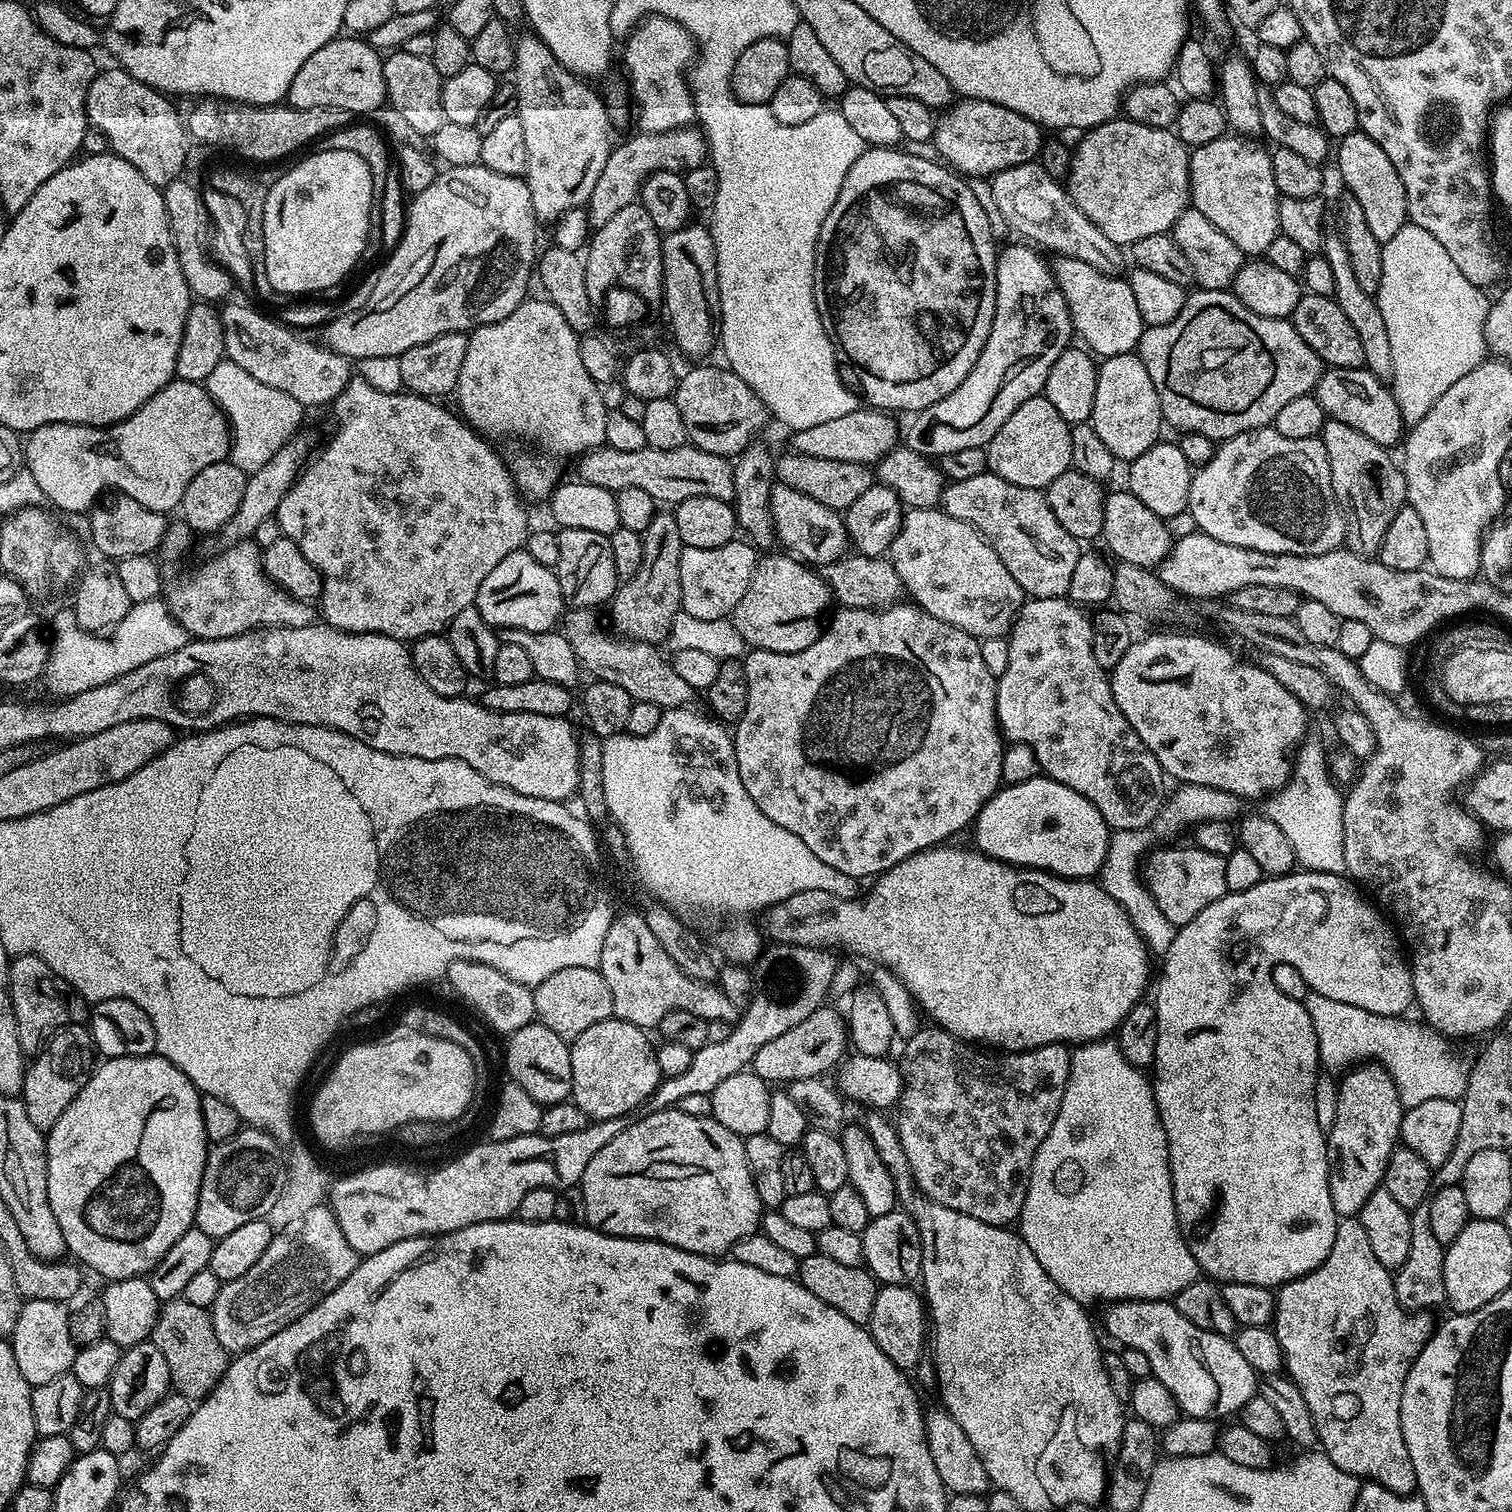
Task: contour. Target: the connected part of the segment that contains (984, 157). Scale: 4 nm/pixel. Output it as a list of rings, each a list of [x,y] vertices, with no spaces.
[[[967,98],[957,99],[943,109],[936,122],[934,137],[935,155],[947,167],[968,178],[991,178],[1010,166],[1033,163],[1039,157],[1044,141],[1040,125],[1030,122],[1030,118],[1022,118],[1022,114],[1014,114],[1014,110],[1006,110],[1006,106],[994,102]]]

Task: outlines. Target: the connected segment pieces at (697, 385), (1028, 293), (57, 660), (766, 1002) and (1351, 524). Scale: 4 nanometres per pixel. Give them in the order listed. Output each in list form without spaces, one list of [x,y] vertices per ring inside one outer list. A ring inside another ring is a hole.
[[[708,362],[692,366],[685,376],[683,373],[677,379],[674,399],[682,413],[682,422],[686,422],[690,444],[727,458],[735,458],[755,437],[752,435],[770,420],[767,406],[727,366],[711,368]]]
[[[1024,242],[1016,243],[1020,244],[1012,244],[1009,248],[1001,247],[996,258],[994,322],[990,326],[986,346],[982,346],[982,354],[978,354],[978,362],[974,362],[970,374],[966,374],[958,390],[946,394],[946,398],[934,402],[934,406],[924,408],[911,417],[912,425],[906,428],[906,444],[907,447],[918,450],[918,454],[939,458],[954,454],[954,450],[967,450],[970,446],[983,448],[988,445],[994,434],[998,434],[1002,422],[1006,422],[1006,418],[1010,418],[1010,414],[1014,414],[1014,410],[1018,410],[1022,402],[1043,393],[1050,366],[1054,366],[1054,362],[1058,362],[1060,355],[1073,343],[1072,315],[1068,313],[1068,303],[1058,282],[1052,277],[1049,261],[1044,261],[1035,247]]]
[[[160,598],[133,604],[124,621],[111,629],[111,636],[112,640],[107,640],[107,635],[88,632],[71,610],[58,613],[52,624],[50,620],[50,647],[42,680],[56,695],[53,697],[67,698],[94,690],[94,686],[102,686],[122,674],[130,674],[130,670],[138,670],[138,666],[146,666],[146,662],[154,662],[154,658],[166,658],[166,654],[182,650],[190,639],[188,631]]]
[[[772,942],[761,951],[760,957],[751,965],[752,1001],[743,1009],[742,1015],[730,1030],[726,1042],[714,1042],[702,1046],[692,1053],[690,1070],[681,1076],[661,1079],[650,1101],[653,1109],[676,1106],[680,1098],[689,1094],[710,1094],[730,1074],[745,1071],[751,1065],[754,1054],[766,1046],[766,1042],[786,1034],[798,1022],[803,1022],[825,1003],[832,992],[832,979],[838,967],[838,960],[828,950],[817,950]]]
[[[1325,419],[1318,439],[1326,446],[1326,458],[1332,471],[1332,485],[1338,506],[1344,515],[1344,544],[1349,552],[1375,557],[1382,546],[1394,514],[1405,507],[1408,499],[1401,465],[1392,461],[1392,452],[1378,442],[1366,438],[1346,422]]]

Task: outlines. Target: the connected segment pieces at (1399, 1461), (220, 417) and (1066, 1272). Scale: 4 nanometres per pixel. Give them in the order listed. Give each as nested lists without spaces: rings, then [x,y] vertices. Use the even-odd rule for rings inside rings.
[[[1358,1218],[1337,1223],[1334,1246],[1315,1272],[1281,1284],[1276,1292],[1276,1313],[1270,1328],[1281,1347],[1283,1367],[1306,1400],[1316,1427],[1319,1447],[1346,1474],[1381,1484],[1399,1496],[1416,1492],[1414,1466],[1402,1438],[1402,1390],[1408,1371],[1434,1331],[1428,1312],[1411,1313],[1396,1297],[1393,1273],[1370,1250],[1370,1238]]]
[[[173,378],[165,388],[158,390],[158,394],[154,394],[154,398],[150,398],[137,412],[130,414],[125,420],[118,421],[117,424],[110,424],[106,428],[91,428],[85,424],[47,424],[38,430],[27,433],[26,443],[22,448],[22,460],[30,474],[34,476],[34,481],[38,482],[38,487],[42,490],[45,501],[48,504],[52,503],[56,508],[61,508],[64,512],[87,513],[105,492],[115,490],[124,492],[130,498],[134,498],[134,502],[142,502],[142,506],[146,506],[150,510],[168,514],[171,513],[171,508],[172,511],[179,509],[182,494],[186,490],[186,486],[190,486],[190,478],[195,478],[202,470],[206,470],[206,466],[214,466],[214,462],[229,459],[231,450],[232,430],[228,419],[225,418],[224,412],[208,392],[207,387],[203,383],[194,380]]]
[[[1112,1038],[1073,1047],[1071,1054],[1070,1078],[1058,1118],[1054,1118],[1050,1134],[1042,1138],[1042,1146],[1034,1154],[1018,1235],[1034,1250],[1042,1270],[1079,1304],[1093,1306],[1099,1300],[1171,1301],[1198,1279],[1201,1270],[1186,1246],[1176,1217],[1166,1130],[1162,1130],[1152,1080],[1126,1060]]]

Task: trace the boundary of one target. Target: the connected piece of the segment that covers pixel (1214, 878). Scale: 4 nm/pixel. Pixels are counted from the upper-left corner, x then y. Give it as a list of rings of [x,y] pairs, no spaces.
[[[1187,847],[1160,848],[1146,860],[1146,883],[1152,891],[1154,902],[1158,902],[1162,914],[1166,914],[1166,918],[1170,918],[1170,922],[1177,926],[1189,924],[1198,918],[1206,906],[1218,902],[1218,898],[1222,898],[1228,891],[1224,857],[1212,854],[1210,850]]]

